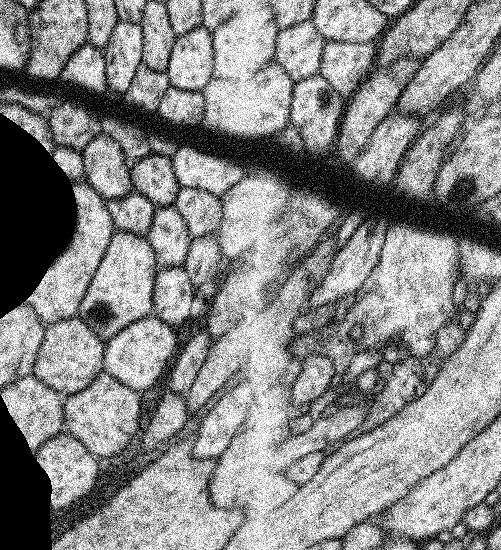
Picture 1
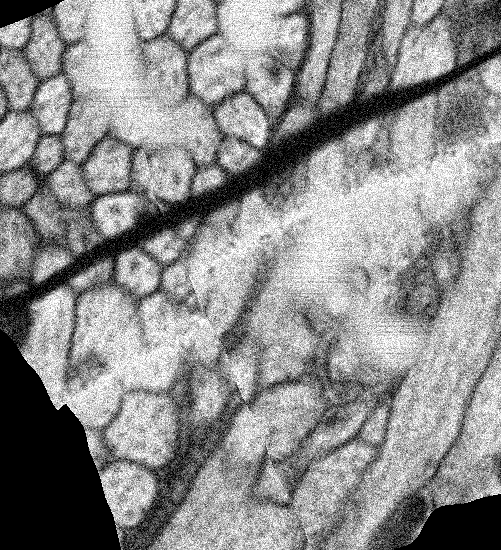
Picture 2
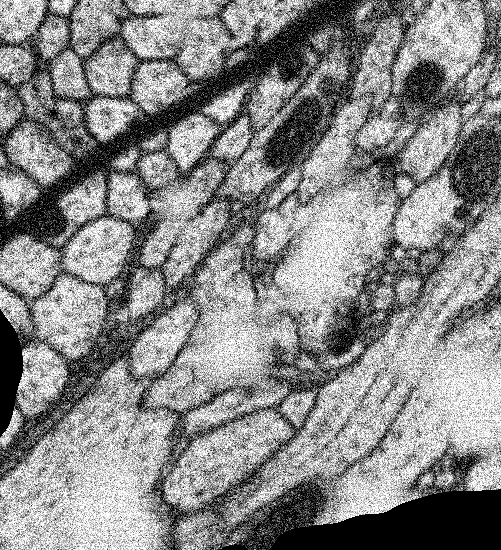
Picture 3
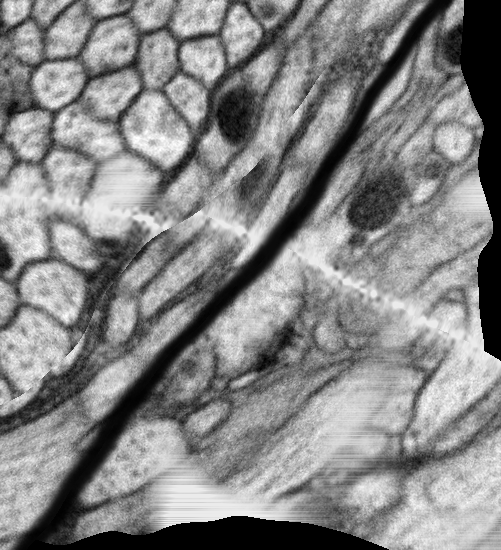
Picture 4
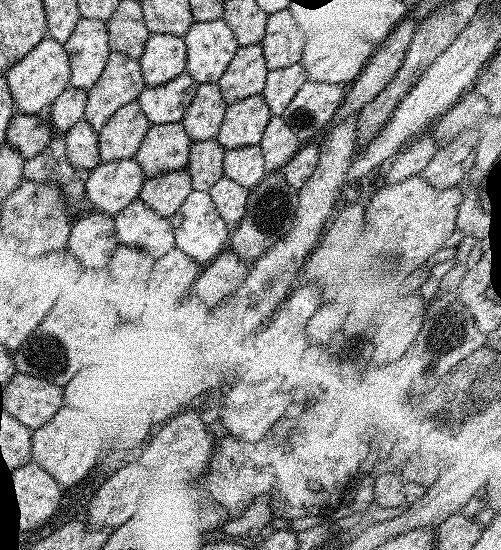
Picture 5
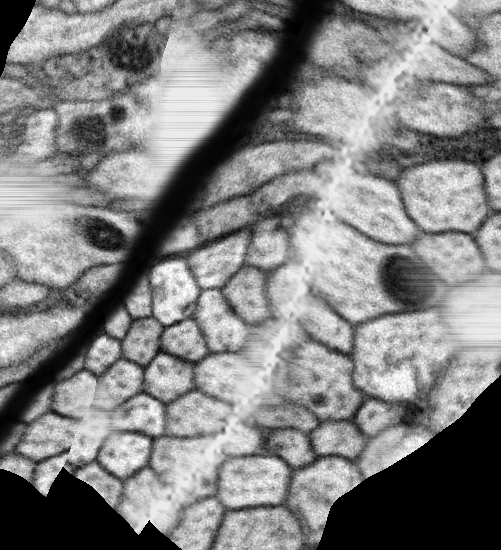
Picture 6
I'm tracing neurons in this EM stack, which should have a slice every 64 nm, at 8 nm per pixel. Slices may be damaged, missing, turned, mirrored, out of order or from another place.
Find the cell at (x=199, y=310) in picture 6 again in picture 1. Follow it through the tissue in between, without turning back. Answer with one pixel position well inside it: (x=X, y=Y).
(x=193, y=169)

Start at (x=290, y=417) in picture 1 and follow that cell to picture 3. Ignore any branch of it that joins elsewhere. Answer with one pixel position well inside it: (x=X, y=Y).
(x=198, y=374)

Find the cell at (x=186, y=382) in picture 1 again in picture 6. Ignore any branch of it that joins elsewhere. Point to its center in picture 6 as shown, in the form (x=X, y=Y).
(x=266, y=197)

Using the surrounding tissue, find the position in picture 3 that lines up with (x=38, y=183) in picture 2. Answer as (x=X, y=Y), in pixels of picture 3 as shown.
(x=35, y=69)

